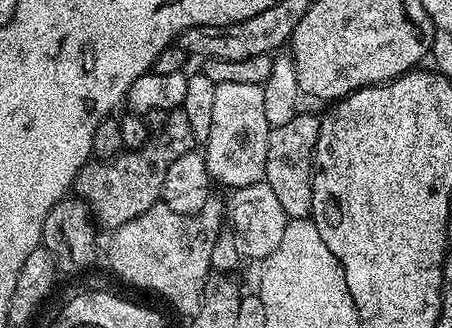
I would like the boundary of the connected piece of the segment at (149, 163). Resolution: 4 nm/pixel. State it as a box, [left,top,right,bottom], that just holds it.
[74,108,196,231]

